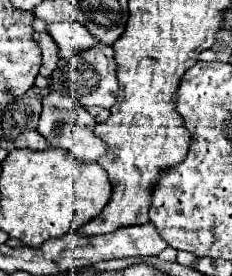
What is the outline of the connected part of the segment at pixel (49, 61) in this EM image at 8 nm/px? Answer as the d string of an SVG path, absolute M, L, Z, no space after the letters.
M43 31L43 33L33 33L33 39L37 41L37 45L41 47L41 53L43 53L43 65L41 65L41 75L43 77L49 77L57 65L57 59L59 59L59 47L57 43L53 43L53 39Z

